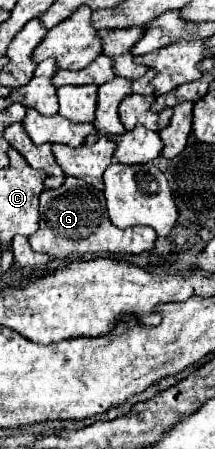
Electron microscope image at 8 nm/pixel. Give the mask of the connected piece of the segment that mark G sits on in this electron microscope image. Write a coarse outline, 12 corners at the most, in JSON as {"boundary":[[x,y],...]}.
{"boundary":[[81,178],[41,192],[35,252],[141,254],[149,226],[117,228]]}

